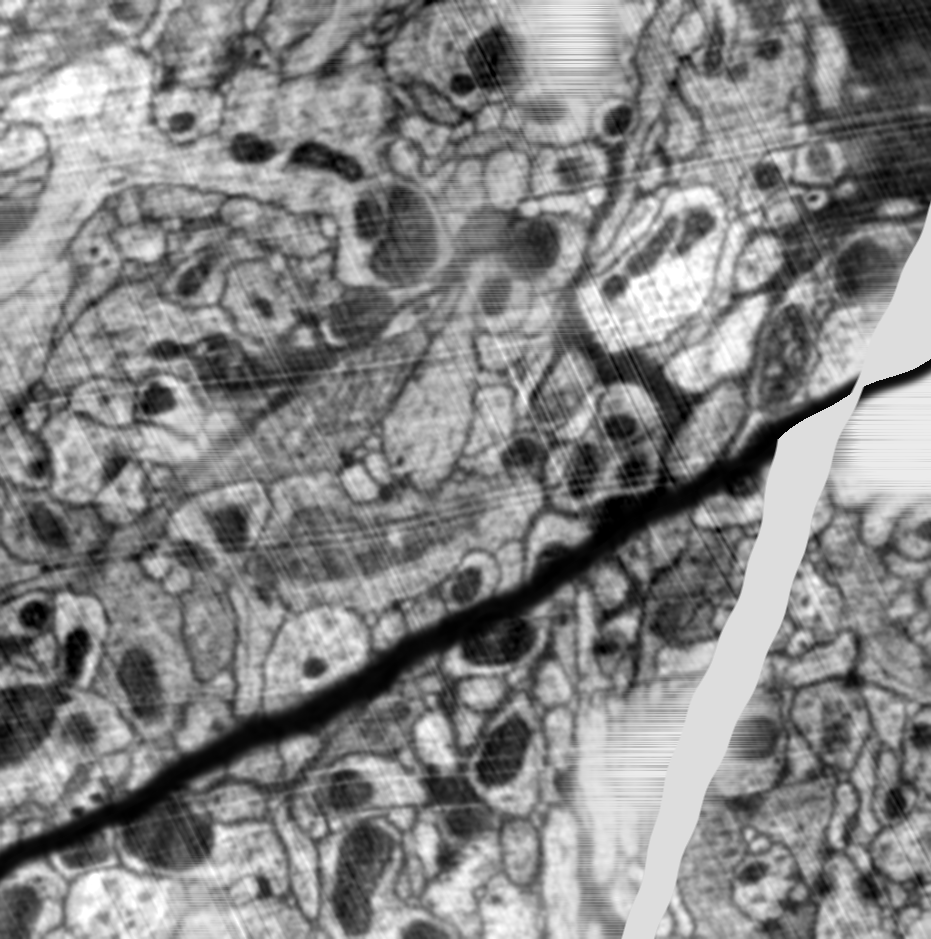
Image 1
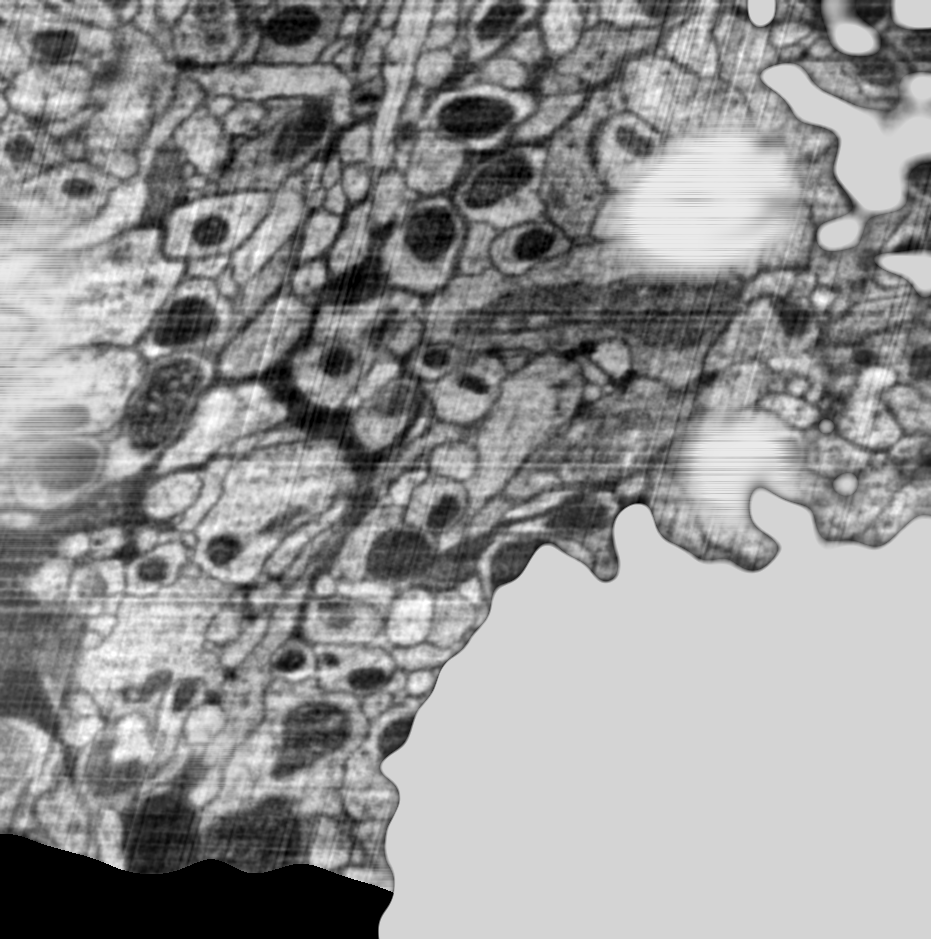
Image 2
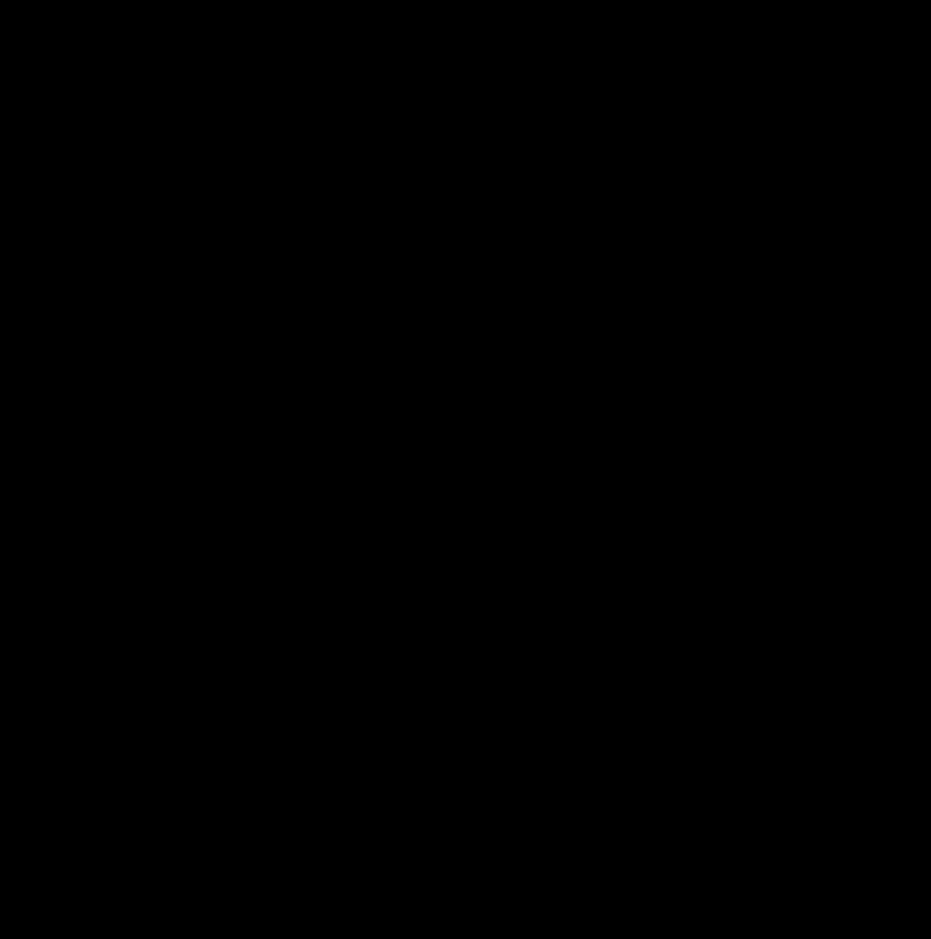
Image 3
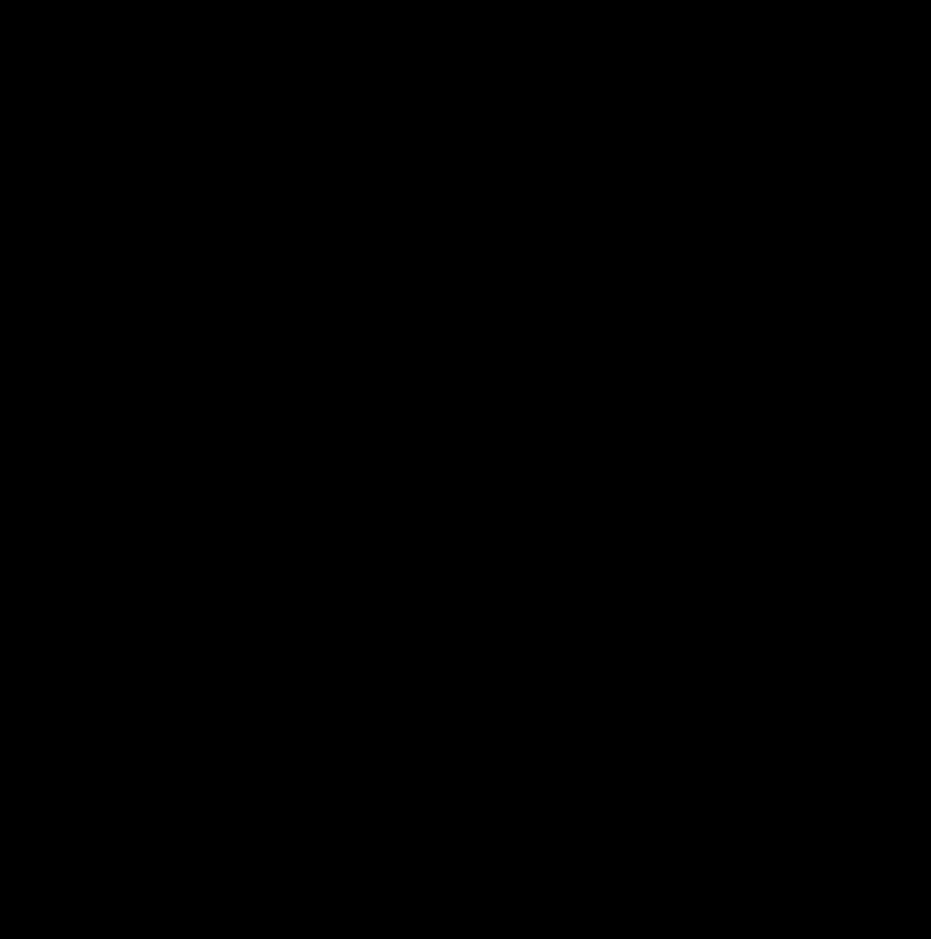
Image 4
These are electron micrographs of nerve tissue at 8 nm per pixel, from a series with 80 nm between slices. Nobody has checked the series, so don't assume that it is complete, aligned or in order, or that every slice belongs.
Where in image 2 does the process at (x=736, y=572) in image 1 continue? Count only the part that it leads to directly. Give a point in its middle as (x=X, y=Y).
(x=199, y=136)

